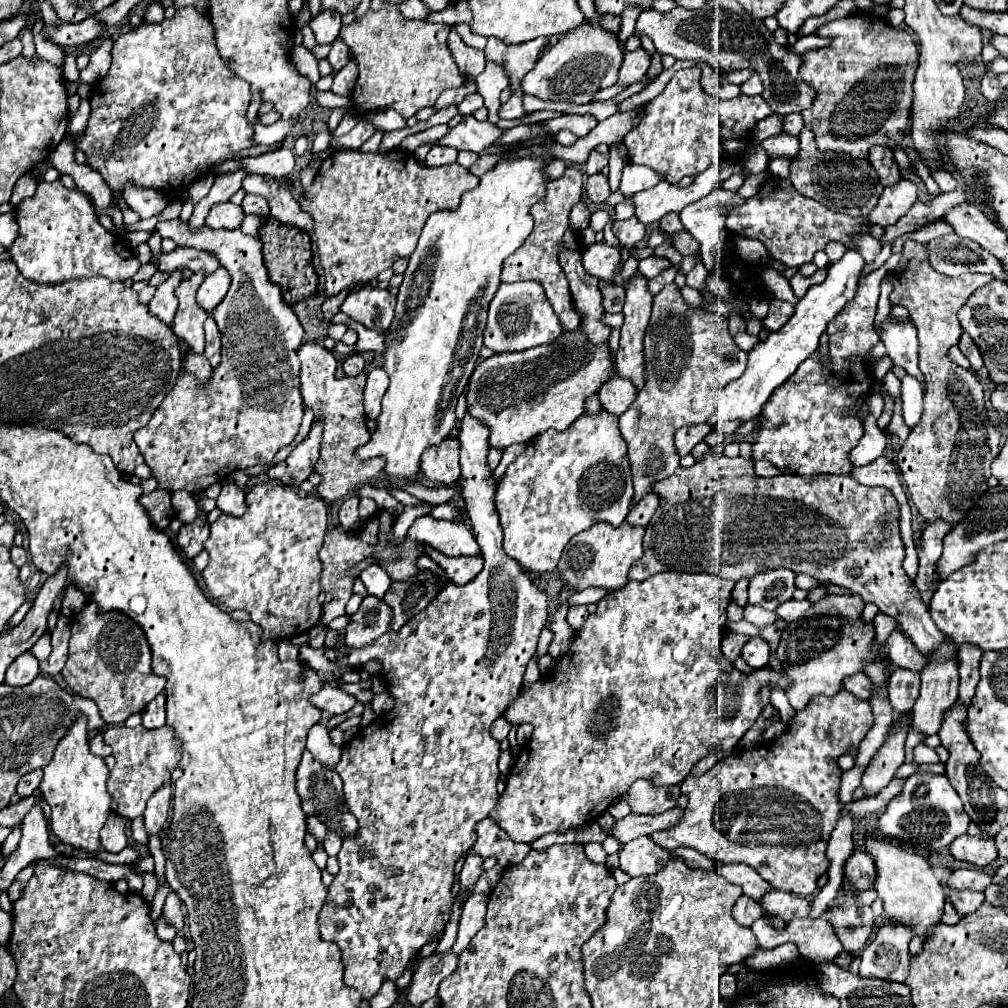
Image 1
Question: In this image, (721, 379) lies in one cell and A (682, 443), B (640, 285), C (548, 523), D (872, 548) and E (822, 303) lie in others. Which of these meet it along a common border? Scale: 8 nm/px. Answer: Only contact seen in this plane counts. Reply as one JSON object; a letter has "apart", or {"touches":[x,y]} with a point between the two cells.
{"A":{"touches":[680,428]},"B":{"touches":[643,344]},"C":{"touches":[628,457]},"D":{"touches":[664,479]},"E":{"touches":[727,384]}}

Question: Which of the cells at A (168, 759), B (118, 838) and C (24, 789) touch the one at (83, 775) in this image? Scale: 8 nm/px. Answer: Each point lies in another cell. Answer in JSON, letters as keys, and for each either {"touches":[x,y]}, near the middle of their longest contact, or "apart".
{"A":{"touches":[108,791]},"B":{"touches":[101,828]},"C":{"touches":[42,778]}}

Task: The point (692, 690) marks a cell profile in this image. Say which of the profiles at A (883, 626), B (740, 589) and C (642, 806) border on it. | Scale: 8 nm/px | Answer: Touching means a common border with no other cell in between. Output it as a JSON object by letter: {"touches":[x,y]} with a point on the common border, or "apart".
{"A":"apart","B":{"touches":[732,592]},"C":{"touches":[650,782]}}

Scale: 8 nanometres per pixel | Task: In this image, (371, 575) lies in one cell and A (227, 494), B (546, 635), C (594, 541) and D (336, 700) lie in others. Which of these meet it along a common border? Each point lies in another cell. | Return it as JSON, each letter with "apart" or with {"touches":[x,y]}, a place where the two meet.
{"A":"apart","B":"apart","C":"apart","D":"apart"}

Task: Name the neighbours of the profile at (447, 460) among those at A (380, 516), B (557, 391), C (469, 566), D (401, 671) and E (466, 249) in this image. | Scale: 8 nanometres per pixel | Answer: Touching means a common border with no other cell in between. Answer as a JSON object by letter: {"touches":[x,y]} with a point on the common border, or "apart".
{"A":"apart","B":"apart","C":"apart","D":{"touches":[459,458]},"E":{"touches":[428,447]}}

